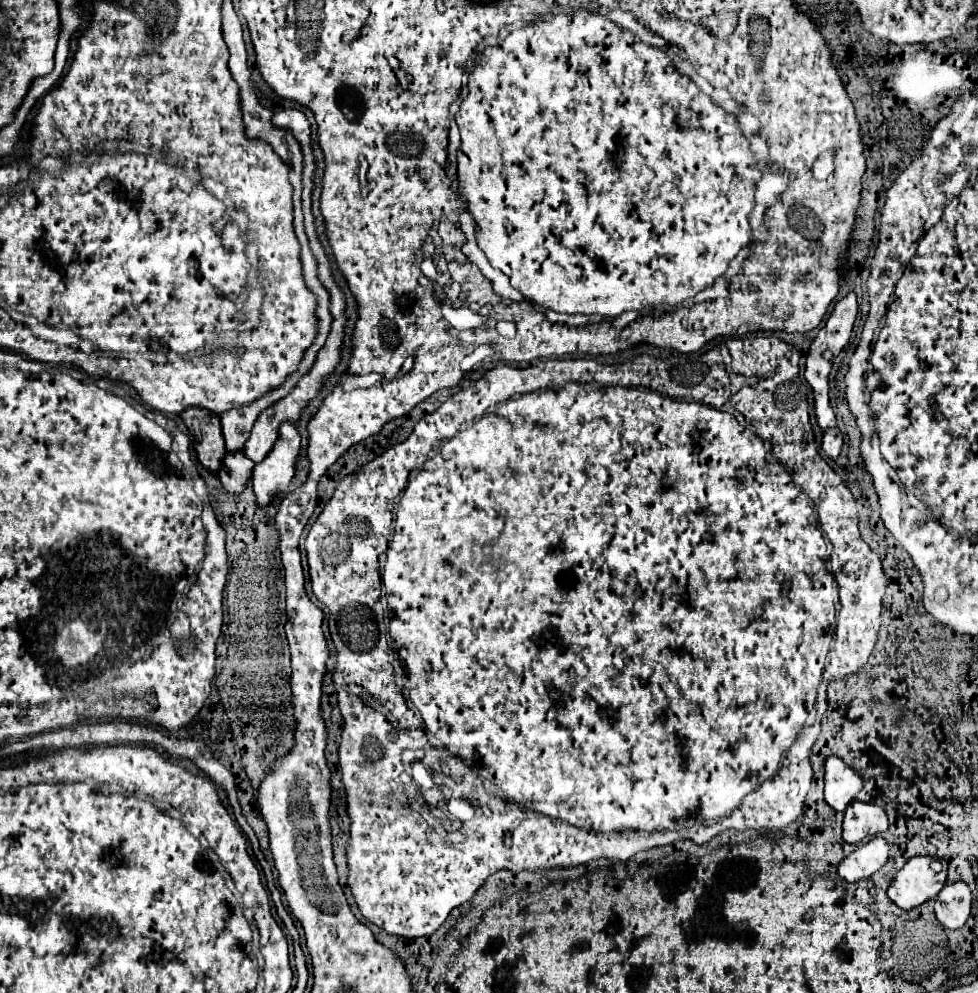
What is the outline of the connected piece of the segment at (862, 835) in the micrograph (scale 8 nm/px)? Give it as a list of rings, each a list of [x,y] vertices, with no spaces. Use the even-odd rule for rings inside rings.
[[[854,800],[848,806],[848,810],[844,812],[844,834],[842,834],[842,838],[848,844],[858,844],[860,840],[882,834],[886,830],[888,830],[888,816],[876,804]]]

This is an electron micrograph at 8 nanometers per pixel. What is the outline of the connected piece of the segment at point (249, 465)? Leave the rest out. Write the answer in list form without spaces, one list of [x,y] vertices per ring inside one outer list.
[[[244,452],[226,454],[224,464],[218,470],[218,478],[220,478],[226,494],[240,496],[246,490],[248,480],[252,478],[252,468],[254,468],[254,462],[244,458]]]

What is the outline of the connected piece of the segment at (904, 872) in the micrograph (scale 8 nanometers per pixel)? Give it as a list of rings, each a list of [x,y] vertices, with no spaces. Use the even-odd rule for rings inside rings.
[[[914,856],[904,864],[888,888],[888,896],[896,906],[912,910],[944,888],[948,876],[946,866],[940,872],[934,872],[932,862],[936,860],[930,856]]]

